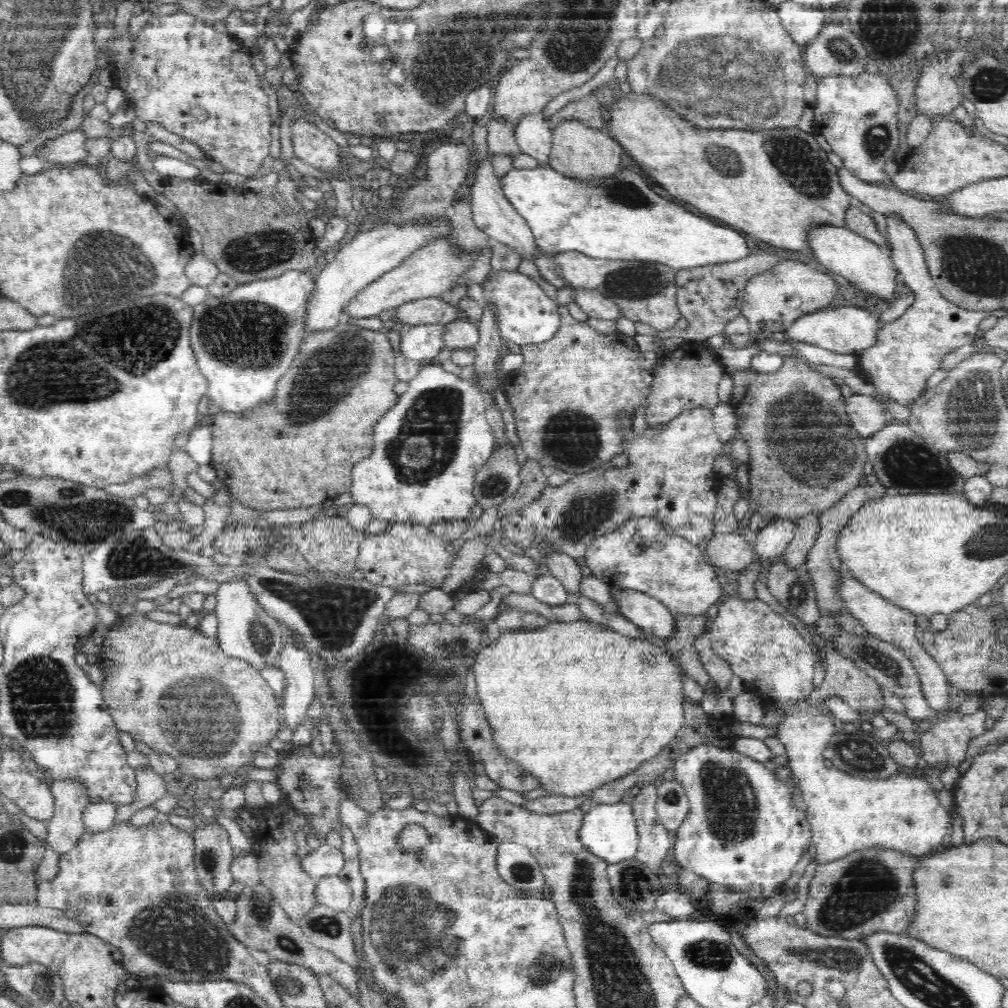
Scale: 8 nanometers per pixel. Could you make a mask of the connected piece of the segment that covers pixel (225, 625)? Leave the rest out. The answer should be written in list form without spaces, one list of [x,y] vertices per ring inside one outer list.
[[[245,580],[224,582],[218,586],[215,595],[218,600],[214,610],[219,623],[217,639],[226,655],[245,659],[258,671],[264,667],[277,666],[278,656],[286,644],[285,627],[262,608],[247,582]]]

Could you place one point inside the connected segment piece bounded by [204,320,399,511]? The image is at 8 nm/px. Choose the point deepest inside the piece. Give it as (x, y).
(301, 452)

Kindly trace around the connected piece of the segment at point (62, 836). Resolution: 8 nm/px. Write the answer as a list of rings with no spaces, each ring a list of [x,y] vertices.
[[[52,781],[50,787],[54,795],[55,809],[52,818],[45,822],[45,828],[48,831],[46,844],[60,855],[66,851],[70,852],[87,832],[82,814],[89,801],[87,793],[84,792],[83,785],[75,784],[75,781]]]

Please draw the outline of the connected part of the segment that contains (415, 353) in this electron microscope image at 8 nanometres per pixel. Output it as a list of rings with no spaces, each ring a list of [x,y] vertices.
[[[425,324],[402,328],[400,350],[405,358],[425,364],[434,359],[444,347],[444,324]]]

